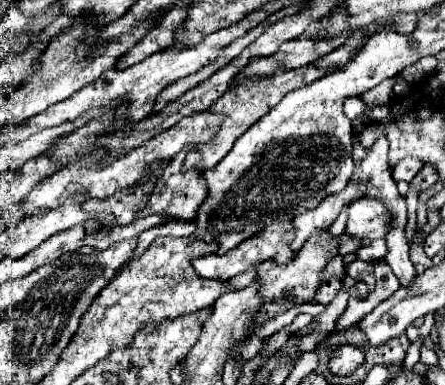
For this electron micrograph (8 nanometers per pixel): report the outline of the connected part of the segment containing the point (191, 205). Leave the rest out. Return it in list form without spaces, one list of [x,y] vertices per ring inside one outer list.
[[[189,143],[189,145],[185,145],[185,147],[171,159],[171,163],[167,165],[163,177],[157,181],[157,189],[153,191],[149,205],[147,205],[147,207],[143,209],[143,213],[139,213],[139,215],[171,213],[173,217],[183,219],[183,221],[191,221],[191,219],[197,217],[197,211],[199,211],[203,199],[207,197],[207,183],[205,183],[205,179],[203,179],[205,169],[183,169],[183,163],[185,163],[187,153],[189,153],[189,151],[195,151],[197,147],[199,147],[199,143]]]

